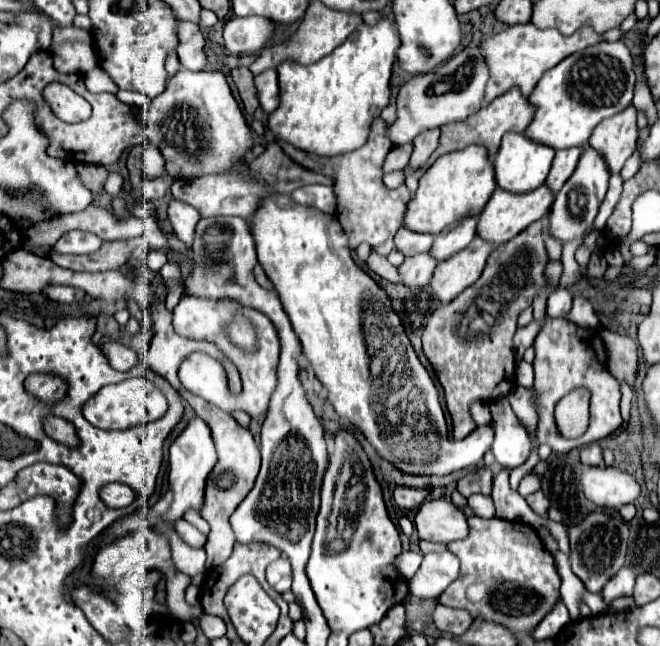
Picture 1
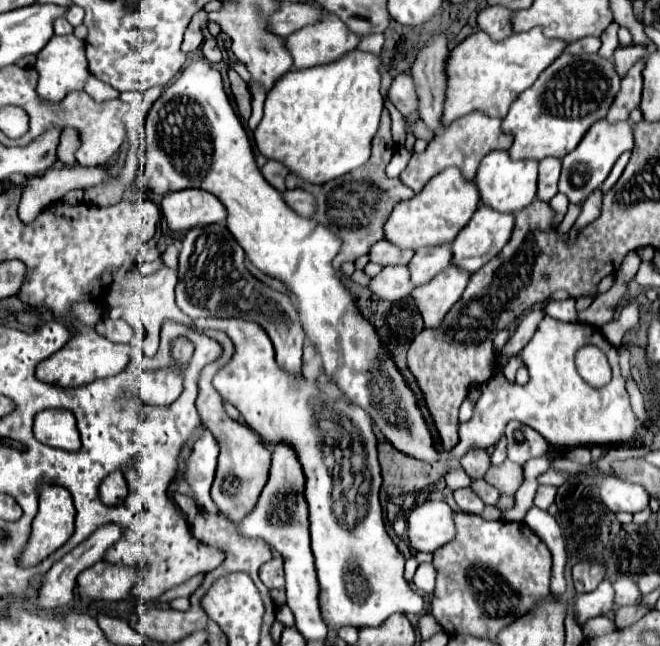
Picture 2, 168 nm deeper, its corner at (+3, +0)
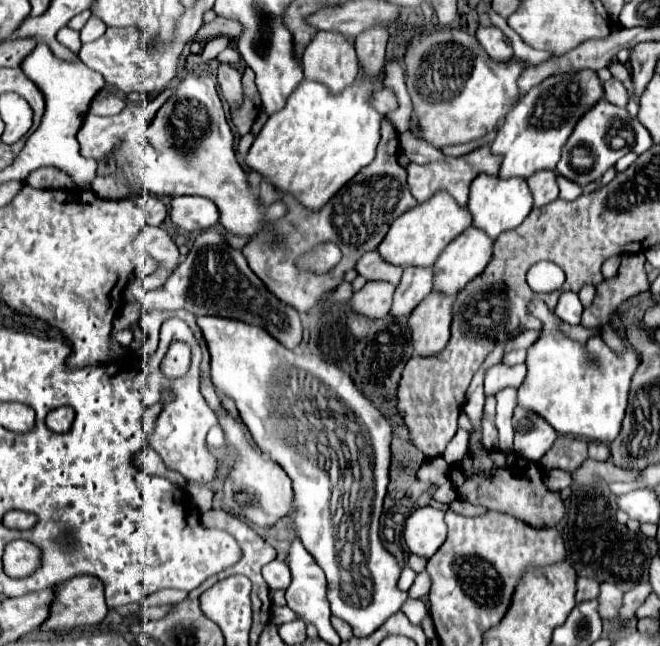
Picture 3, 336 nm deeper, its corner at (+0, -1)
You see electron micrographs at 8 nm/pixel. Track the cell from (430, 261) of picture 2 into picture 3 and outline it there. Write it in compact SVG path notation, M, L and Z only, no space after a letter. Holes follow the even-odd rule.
M407 267L403 271L401 283L395 291L391 315L403 317L409 315L427 293L433 291L433 267Z

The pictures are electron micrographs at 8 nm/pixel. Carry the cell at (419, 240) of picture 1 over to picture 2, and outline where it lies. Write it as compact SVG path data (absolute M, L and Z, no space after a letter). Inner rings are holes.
M380 240L370 248L370 262L380 264L380 266L396 266L396 264L404 266L410 262L412 256L414 256L412 250L400 250L388 244L386 240Z

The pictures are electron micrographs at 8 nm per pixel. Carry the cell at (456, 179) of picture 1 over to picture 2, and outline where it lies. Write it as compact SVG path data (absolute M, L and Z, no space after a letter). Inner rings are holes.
M448 168L436 174L420 194L412 200L398 202L384 224L386 240L402 250L418 250L422 246L442 246L456 238L466 222L470 222L472 214L478 210L480 198L476 194L476 184L466 182L456 168Z

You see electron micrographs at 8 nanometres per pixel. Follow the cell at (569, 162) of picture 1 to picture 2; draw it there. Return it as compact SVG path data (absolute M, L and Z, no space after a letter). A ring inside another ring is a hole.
M544 158L538 164L538 198L544 202L550 202L552 196L558 192L556 184L558 184L558 176L560 176L560 160L558 158Z

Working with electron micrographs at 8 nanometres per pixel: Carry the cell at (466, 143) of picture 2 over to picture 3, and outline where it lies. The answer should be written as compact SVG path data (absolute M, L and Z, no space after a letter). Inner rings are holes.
M483 143L481 147L477 147L475 151L467 153L467 155L461 155L461 157L445 157L441 161L433 161L433 163L425 163L425 165L419 165L419 163L411 163L407 167L407 183L409 183L409 189L411 189L411 195L423 203L425 199L429 199L435 191L439 189L445 189L449 191L459 205L467 203L469 199L469 185L471 181L479 175L479 173L489 173L489 175L495 175L499 173L499 165L501 165L501 157L499 155L493 155L491 149L489 149L489 143Z

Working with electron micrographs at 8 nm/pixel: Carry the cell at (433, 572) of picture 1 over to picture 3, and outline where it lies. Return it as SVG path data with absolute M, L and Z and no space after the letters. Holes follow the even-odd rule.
M423 571L423 573L417 575L415 583L411 585L409 597L413 597L413 599L423 599L423 597L429 593L429 589L431 589L431 577L427 575L427 571Z

